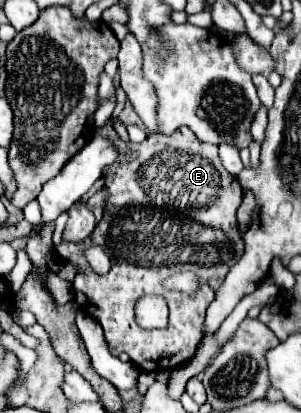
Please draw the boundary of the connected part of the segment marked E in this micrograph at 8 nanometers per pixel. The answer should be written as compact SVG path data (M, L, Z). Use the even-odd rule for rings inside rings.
M106 122L102 128L96 128L98 136L108 136L108 140L118 148L118 158L106 166L104 170L104 190L108 192L106 196L106 206L104 206L104 218L102 222L94 228L90 240L98 246L104 248L104 252L108 254L112 268L108 274L98 276L90 266L86 266L86 258L82 248L74 248L76 252L70 252L70 244L68 242L60 242L60 246L56 246L58 256L62 260L70 260L76 266L80 266L80 274L74 280L74 296L76 302L80 304L80 308L90 314L92 318L96 318L102 324L104 330L104 340L108 344L110 354L118 356L122 352L126 352L130 356L130 362L134 366L138 366L144 372L160 372L160 370L170 370L176 368L184 362L188 362L200 340L204 334L204 312L208 308L208 304L214 300L214 290L208 286L210 278L224 278L226 272L230 270L230 266L234 266L234 262L238 262L238 258L242 258L244 254L244 242L242 236L238 232L238 222L236 222L236 210L242 204L242 186L238 182L236 176L232 176L220 162L218 158L218 146L210 146L200 142L194 132L190 132L188 128L178 128L174 134L170 136L162 136L162 134L154 134L148 136L142 144L140 144L140 154L138 160L134 162L126 162L124 149L127 143L123 142L110 122ZM198 198L206 198L206 204L202 208L198 208ZM170 210L176 210L176 218L182 218L180 224L180 238L176 236L176 240L172 240L174 236L170 236L168 246L158 248L162 254L156 254L156 258L152 258L152 266L150 266L150 242L154 242L154 234L162 234L162 224L166 222L166 218L162 220L160 216L168 216L170 222L174 222L174 214L170 214ZM180 270L192 270L200 276L200 290L194 298L178 294L178 292L166 292L162 288L162 280L174 272ZM142 294L160 294L164 296L164 300L168 302L170 308L170 318L168 318L168 326L162 330L144 330L134 322L134 304Z

